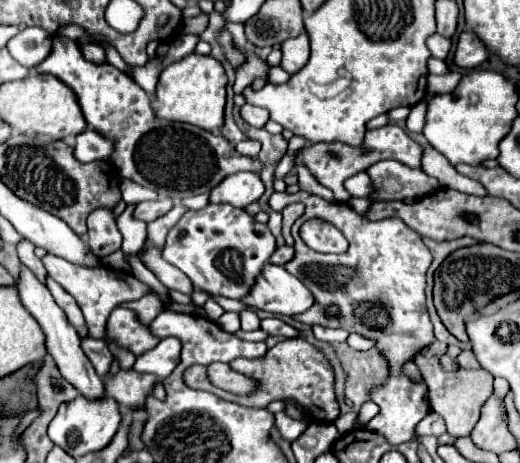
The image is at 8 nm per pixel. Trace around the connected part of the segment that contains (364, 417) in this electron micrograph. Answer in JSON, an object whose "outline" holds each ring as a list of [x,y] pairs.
{"outline":[[[369,400],[369,402],[365,402],[365,404],[361,406],[361,410],[359,410],[359,416],[357,416],[357,418],[359,418],[359,422],[361,422],[361,424],[367,424],[367,422],[377,414],[377,412],[379,412],[379,406],[377,406],[375,402],[371,402],[371,400]]]}

